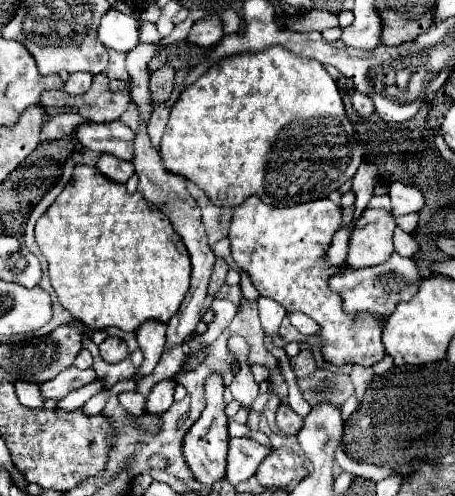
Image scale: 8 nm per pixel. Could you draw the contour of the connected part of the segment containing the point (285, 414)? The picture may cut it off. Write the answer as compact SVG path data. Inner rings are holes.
M279 406L277 410L277 426L283 434L297 434L303 426L303 418L295 414L289 406Z

